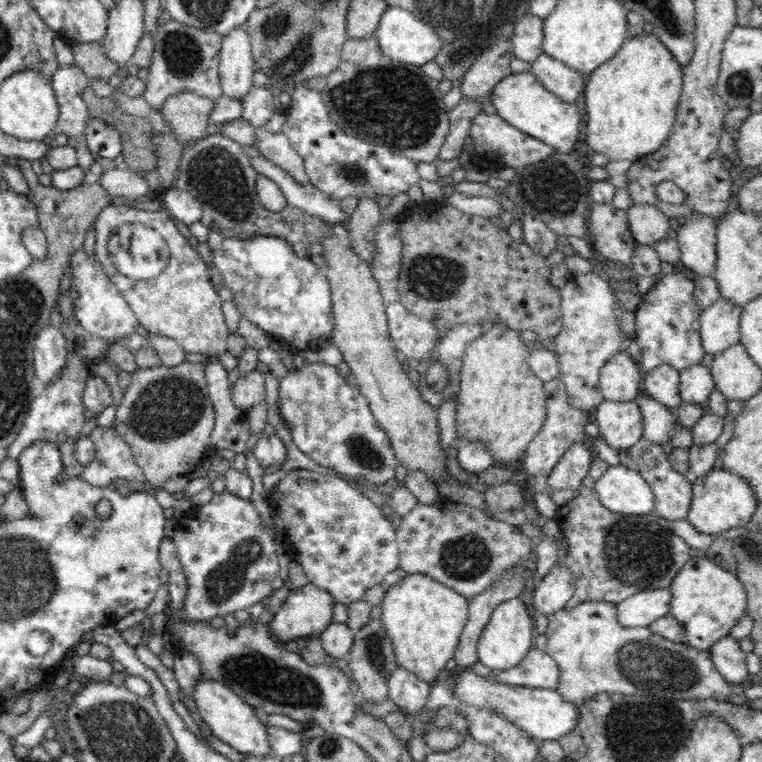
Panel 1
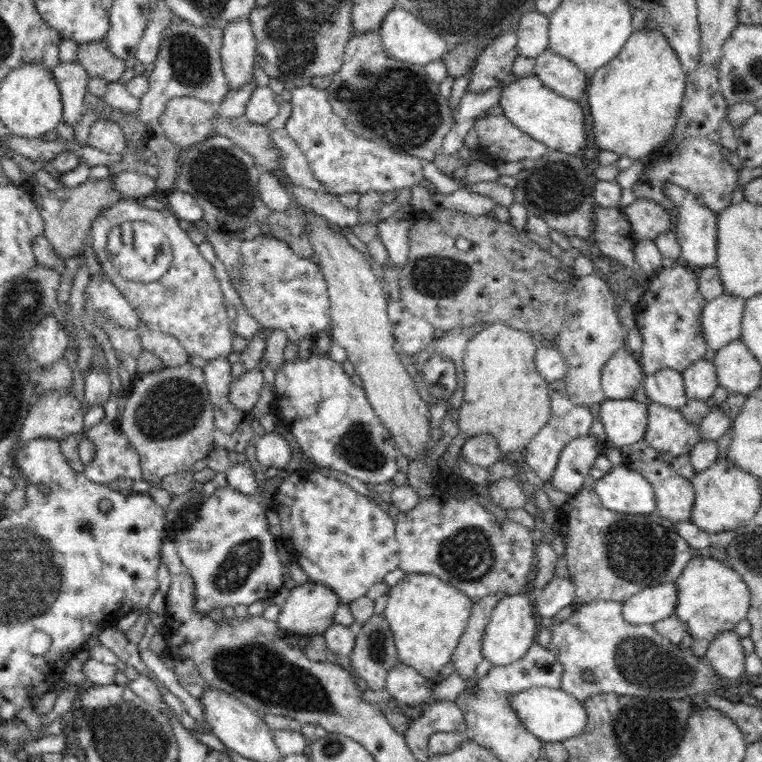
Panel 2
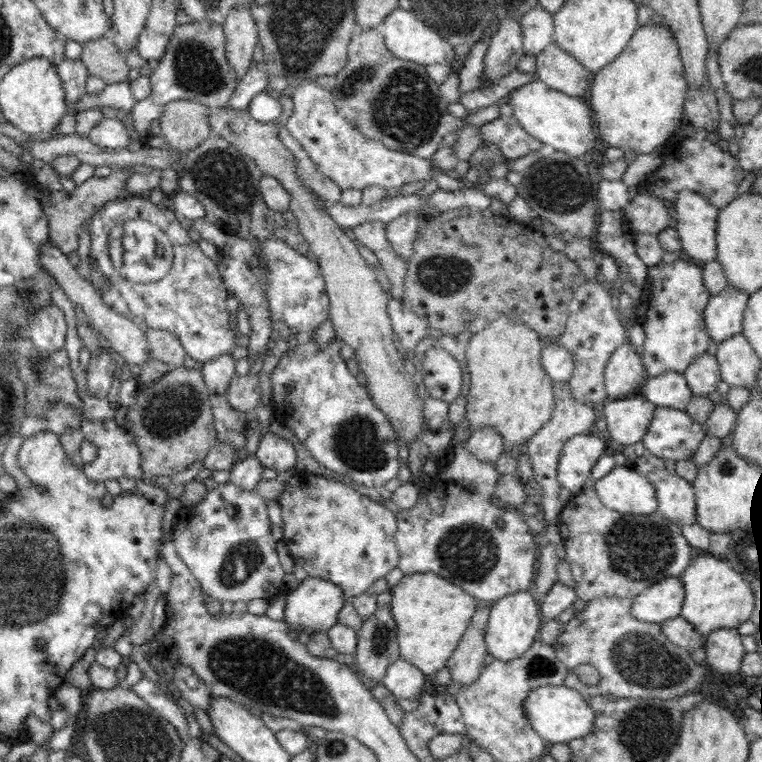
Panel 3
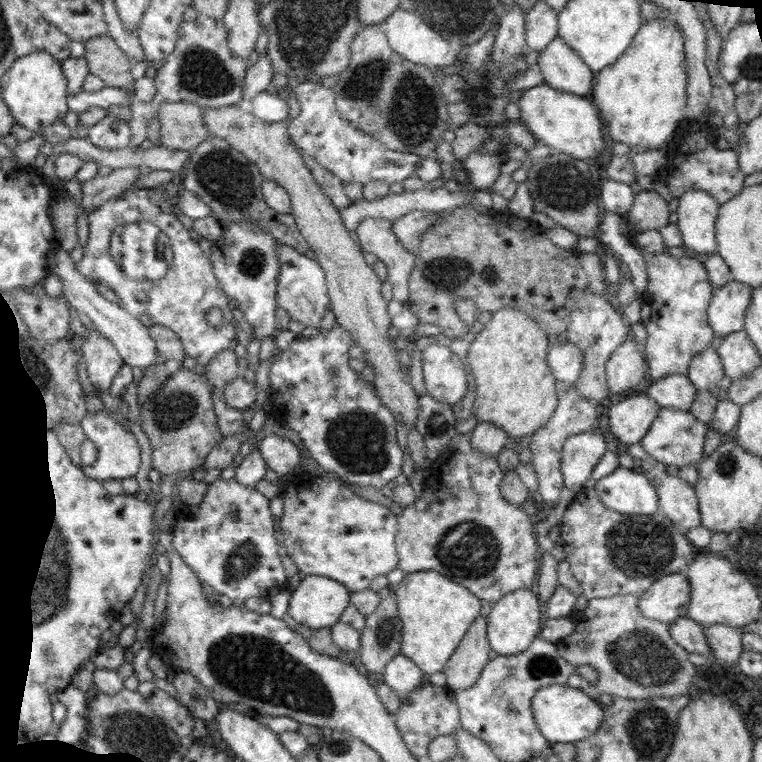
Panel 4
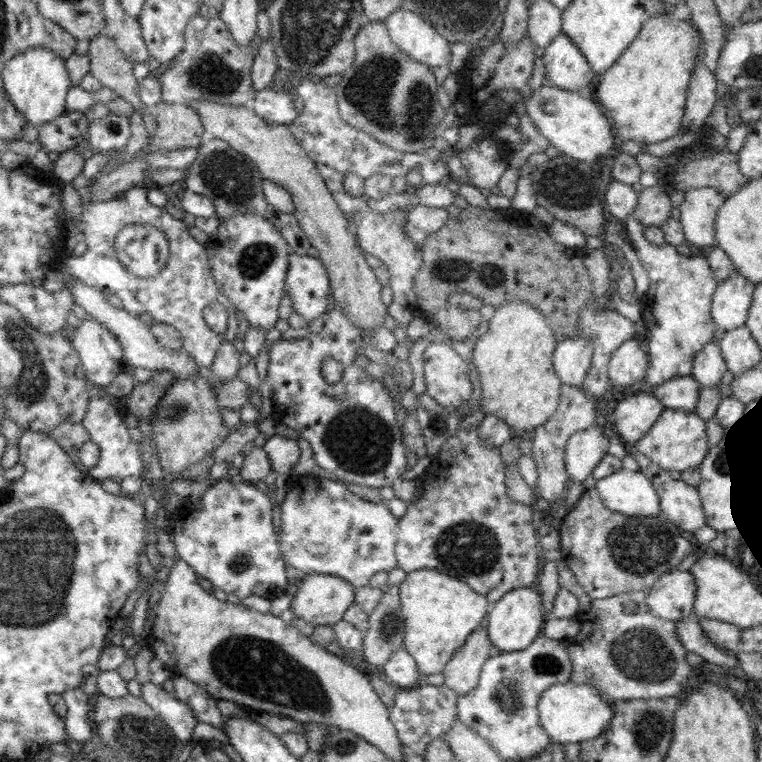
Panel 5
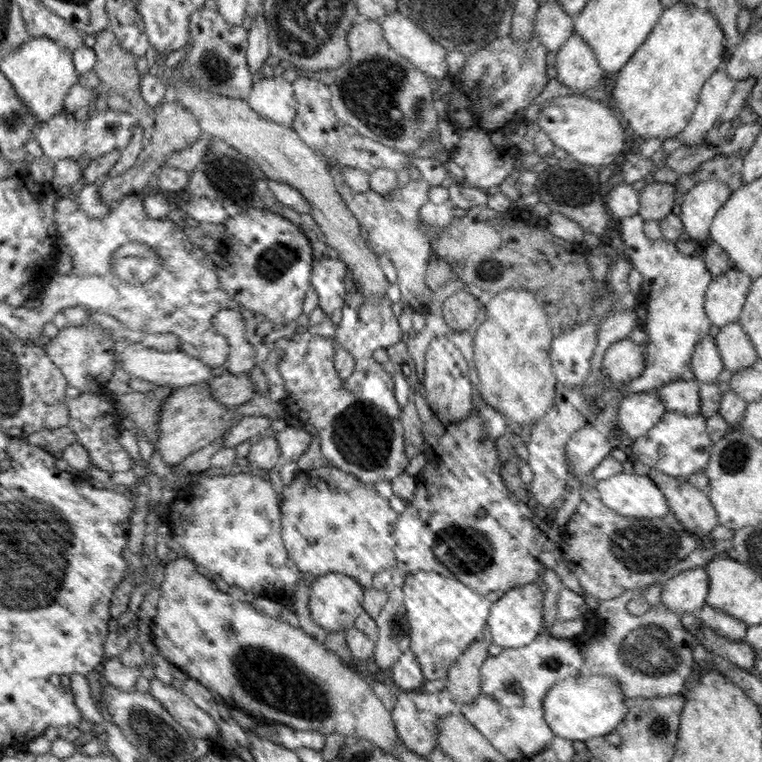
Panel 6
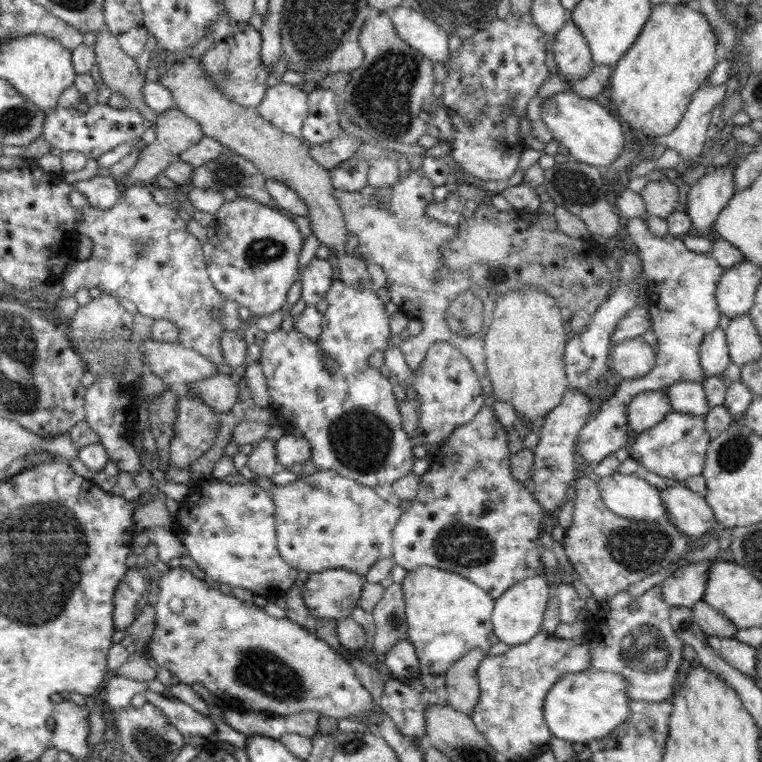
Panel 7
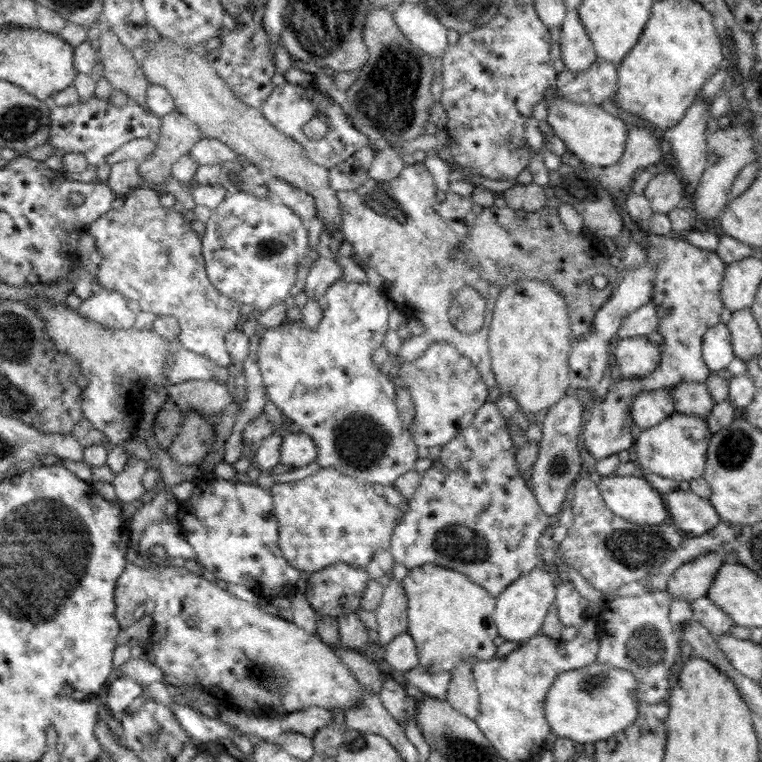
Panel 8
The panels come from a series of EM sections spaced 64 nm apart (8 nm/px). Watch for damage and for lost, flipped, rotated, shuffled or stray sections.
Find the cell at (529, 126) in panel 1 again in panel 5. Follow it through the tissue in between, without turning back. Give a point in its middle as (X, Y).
(573, 122)

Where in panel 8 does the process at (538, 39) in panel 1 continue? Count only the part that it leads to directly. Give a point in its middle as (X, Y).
(550, 4)

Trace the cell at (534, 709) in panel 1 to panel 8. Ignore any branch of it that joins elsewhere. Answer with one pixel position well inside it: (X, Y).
(591, 704)

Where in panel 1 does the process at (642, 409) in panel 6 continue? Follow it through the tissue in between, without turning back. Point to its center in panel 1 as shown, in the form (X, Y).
(621, 423)

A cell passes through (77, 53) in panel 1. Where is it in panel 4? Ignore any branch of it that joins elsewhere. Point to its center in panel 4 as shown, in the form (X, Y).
(105, 60)

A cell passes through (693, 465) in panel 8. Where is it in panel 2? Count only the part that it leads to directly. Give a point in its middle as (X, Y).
(669, 432)

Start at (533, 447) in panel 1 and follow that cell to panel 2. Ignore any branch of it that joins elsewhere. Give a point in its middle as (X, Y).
(568, 422)

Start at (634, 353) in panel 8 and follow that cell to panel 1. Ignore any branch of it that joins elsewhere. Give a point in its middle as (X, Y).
(622, 379)

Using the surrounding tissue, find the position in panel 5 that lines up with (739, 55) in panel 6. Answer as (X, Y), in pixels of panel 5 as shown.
(724, 60)

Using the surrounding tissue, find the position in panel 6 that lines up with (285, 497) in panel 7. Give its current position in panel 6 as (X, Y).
(290, 488)

